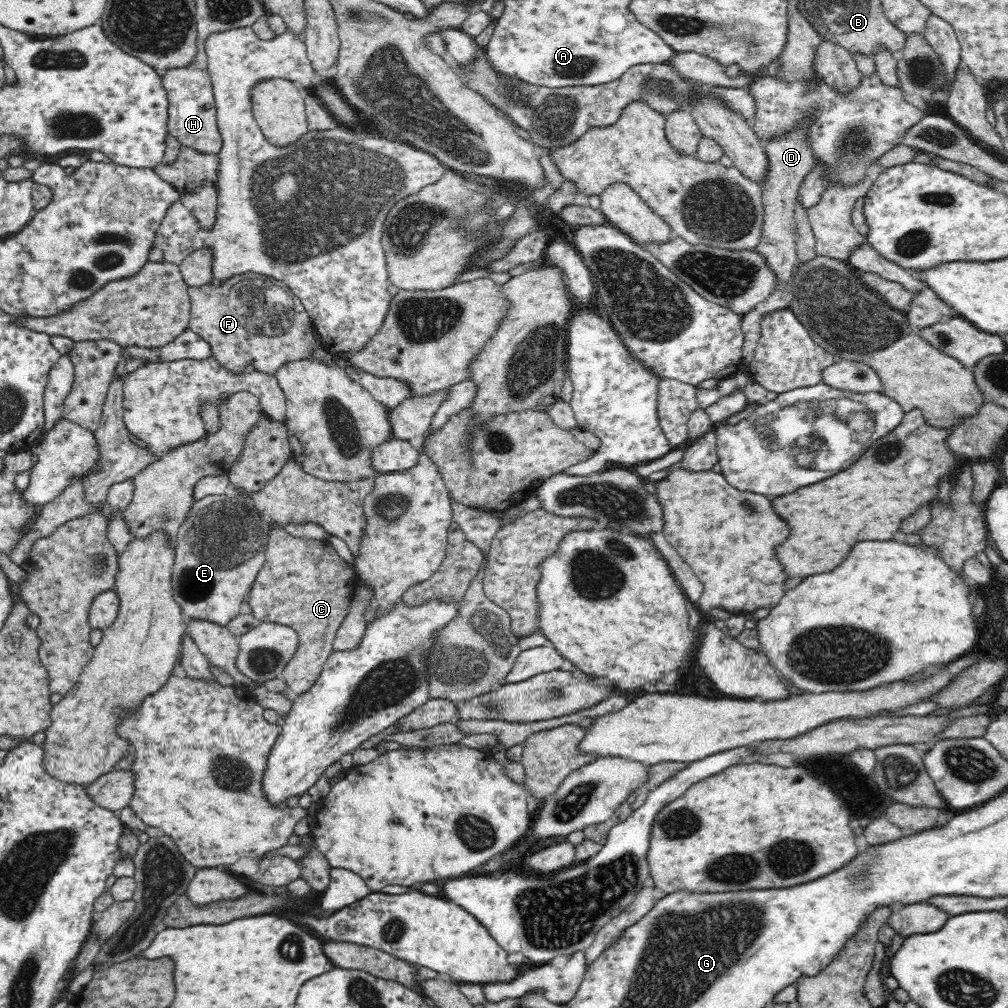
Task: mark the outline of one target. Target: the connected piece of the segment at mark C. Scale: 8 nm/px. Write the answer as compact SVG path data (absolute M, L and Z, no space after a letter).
M273 520L268 529L265 564L256 575L247 595L246 604L257 623L280 623L292 627L297 632L298 646L294 656L280 672L280 677L285 680L289 692L295 697L314 684L326 660L332 654L337 630L340 630L342 622L346 620L346 615L350 612L356 576L353 565L343 560L327 539L303 539L288 533L282 524L275 523Z

